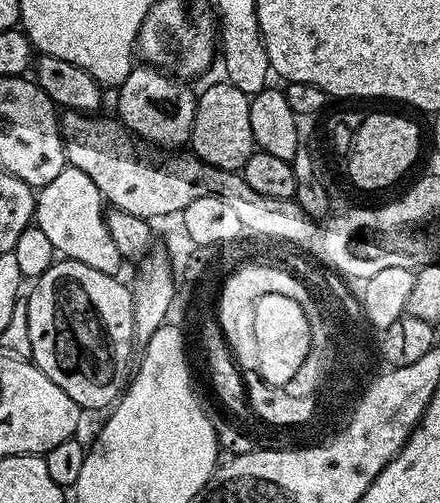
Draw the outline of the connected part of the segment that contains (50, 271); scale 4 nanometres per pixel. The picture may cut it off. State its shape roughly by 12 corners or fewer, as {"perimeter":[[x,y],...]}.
{"perimeter":[[56,260],[25,297],[31,361],[80,410],[118,402],[132,290]]}

